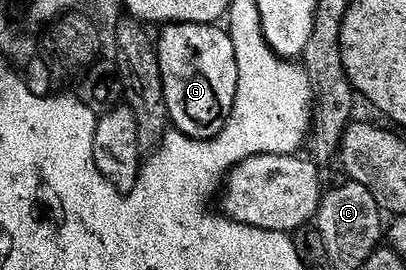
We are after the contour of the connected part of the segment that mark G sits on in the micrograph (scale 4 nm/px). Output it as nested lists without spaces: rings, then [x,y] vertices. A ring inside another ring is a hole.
[[[166,24],[158,36],[164,97],[175,131],[192,140],[212,140],[223,132],[240,95],[240,57],[235,39],[216,24]]]

